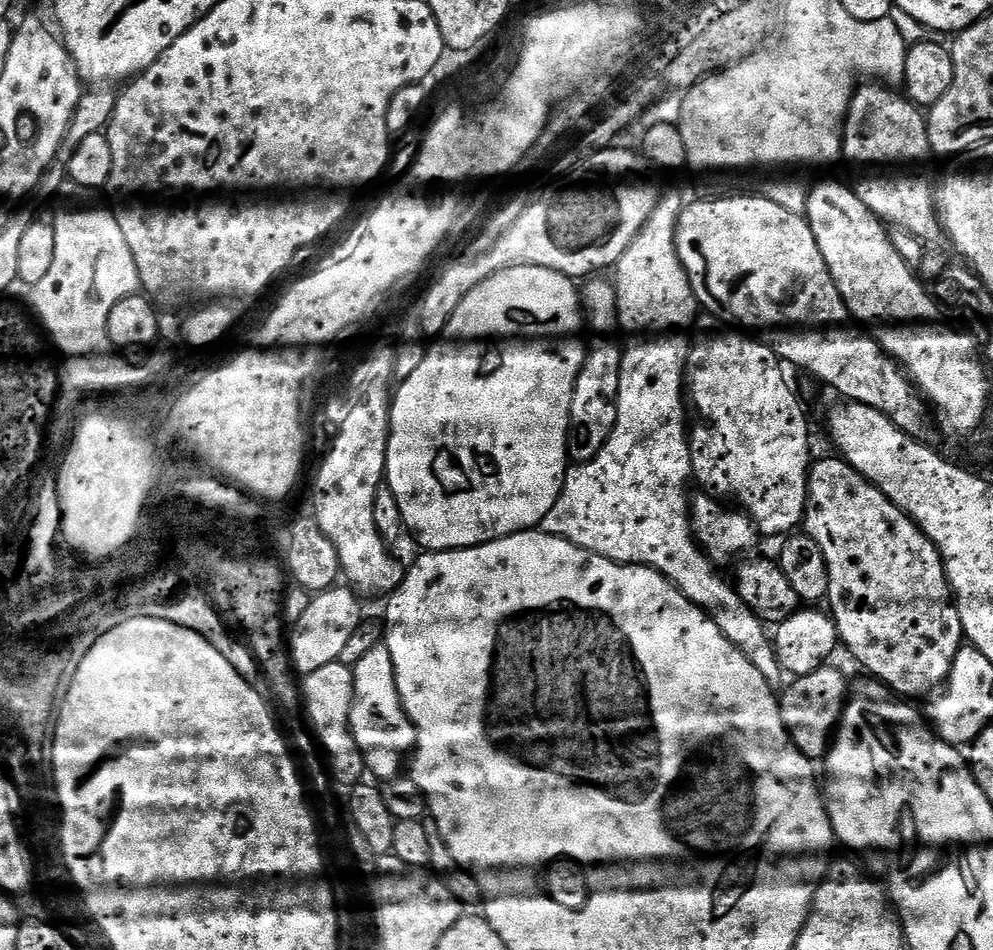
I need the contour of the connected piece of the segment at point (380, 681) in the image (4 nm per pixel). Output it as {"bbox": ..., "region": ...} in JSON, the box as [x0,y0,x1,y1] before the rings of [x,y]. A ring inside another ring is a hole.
{"bbox":[350,643,416,782],"region":[[[380,643],[363,655],[362,660],[352,668],[352,673],[356,696],[352,699],[350,726],[354,742],[358,742],[364,755],[365,769],[371,775],[373,772],[377,776],[375,779],[380,782],[397,779],[401,775],[400,763],[403,760],[405,763],[406,757],[415,749],[416,728],[402,706],[402,698],[396,685],[396,671],[387,643]]]}

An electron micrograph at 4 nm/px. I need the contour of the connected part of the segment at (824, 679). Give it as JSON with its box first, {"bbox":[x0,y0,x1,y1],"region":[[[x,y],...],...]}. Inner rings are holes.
{"bbox":[779,666,850,762],"region":[[[825,666],[814,670],[814,674],[795,677],[783,689],[779,697],[782,722],[802,755],[813,762],[823,761],[828,755],[834,733],[840,723],[840,715],[850,695],[850,680],[847,680],[838,669]],[[788,688],[788,689],[787,689]]]}

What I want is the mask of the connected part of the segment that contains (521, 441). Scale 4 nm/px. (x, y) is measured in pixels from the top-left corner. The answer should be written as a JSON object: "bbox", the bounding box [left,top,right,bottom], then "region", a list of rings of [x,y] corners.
{"bbox":[386,266,586,552],"region":[[[514,266],[507,268],[501,272],[495,272],[490,278],[486,278],[486,282],[482,282],[478,286],[474,286],[474,290],[470,290],[470,294],[466,294],[466,298],[462,298],[462,302],[458,306],[458,310],[454,310],[454,314],[448,323],[447,339],[452,339],[456,344],[448,344],[445,348],[436,348],[425,351],[422,358],[422,366],[418,366],[418,370],[414,370],[414,374],[410,374],[410,378],[399,381],[396,396],[391,397],[392,413],[390,414],[390,422],[388,423],[388,449],[386,450],[386,487],[394,494],[394,498],[398,502],[398,510],[402,510],[402,518],[404,519],[404,527],[413,536],[418,543],[421,544],[421,549],[429,552],[449,552],[450,550],[458,550],[459,548],[473,548],[479,544],[486,542],[494,542],[498,538],[506,538],[512,536],[515,532],[526,532],[535,529],[542,522],[542,518],[546,518],[546,514],[550,514],[550,510],[554,506],[554,502],[558,502],[558,494],[564,485],[564,473],[566,465],[569,463],[568,458],[568,423],[570,422],[570,402],[574,394],[574,386],[578,374],[584,365],[586,348],[583,348],[576,340],[571,340],[570,337],[575,334],[580,328],[580,320],[582,324],[582,296],[575,288],[573,277],[563,276],[560,272],[554,270],[546,270],[542,266]]]}

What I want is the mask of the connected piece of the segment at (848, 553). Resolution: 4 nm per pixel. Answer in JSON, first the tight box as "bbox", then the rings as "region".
{"bbox":[802,459,966,698],"region":[[[817,459],[809,467],[808,501],[806,502],[802,528],[807,536],[814,538],[814,542],[818,542],[818,546],[826,558],[826,566],[830,574],[826,604],[829,604],[827,607],[830,609],[830,615],[836,622],[836,633],[840,636],[840,644],[843,647],[848,647],[849,654],[868,671],[865,673],[869,677],[879,680],[887,688],[892,689],[897,697],[913,698],[912,696],[924,695],[924,697],[927,697],[929,694],[935,693],[948,679],[952,669],[952,660],[966,640],[964,627],[960,621],[960,612],[956,609],[952,588],[948,584],[947,574],[944,573],[944,563],[940,557],[940,551],[933,546],[930,538],[903,510],[894,506],[894,502],[890,502],[886,498],[886,494],[882,494],[882,490],[878,490],[865,476],[858,474],[848,464],[845,464],[843,459],[835,459]]]}

